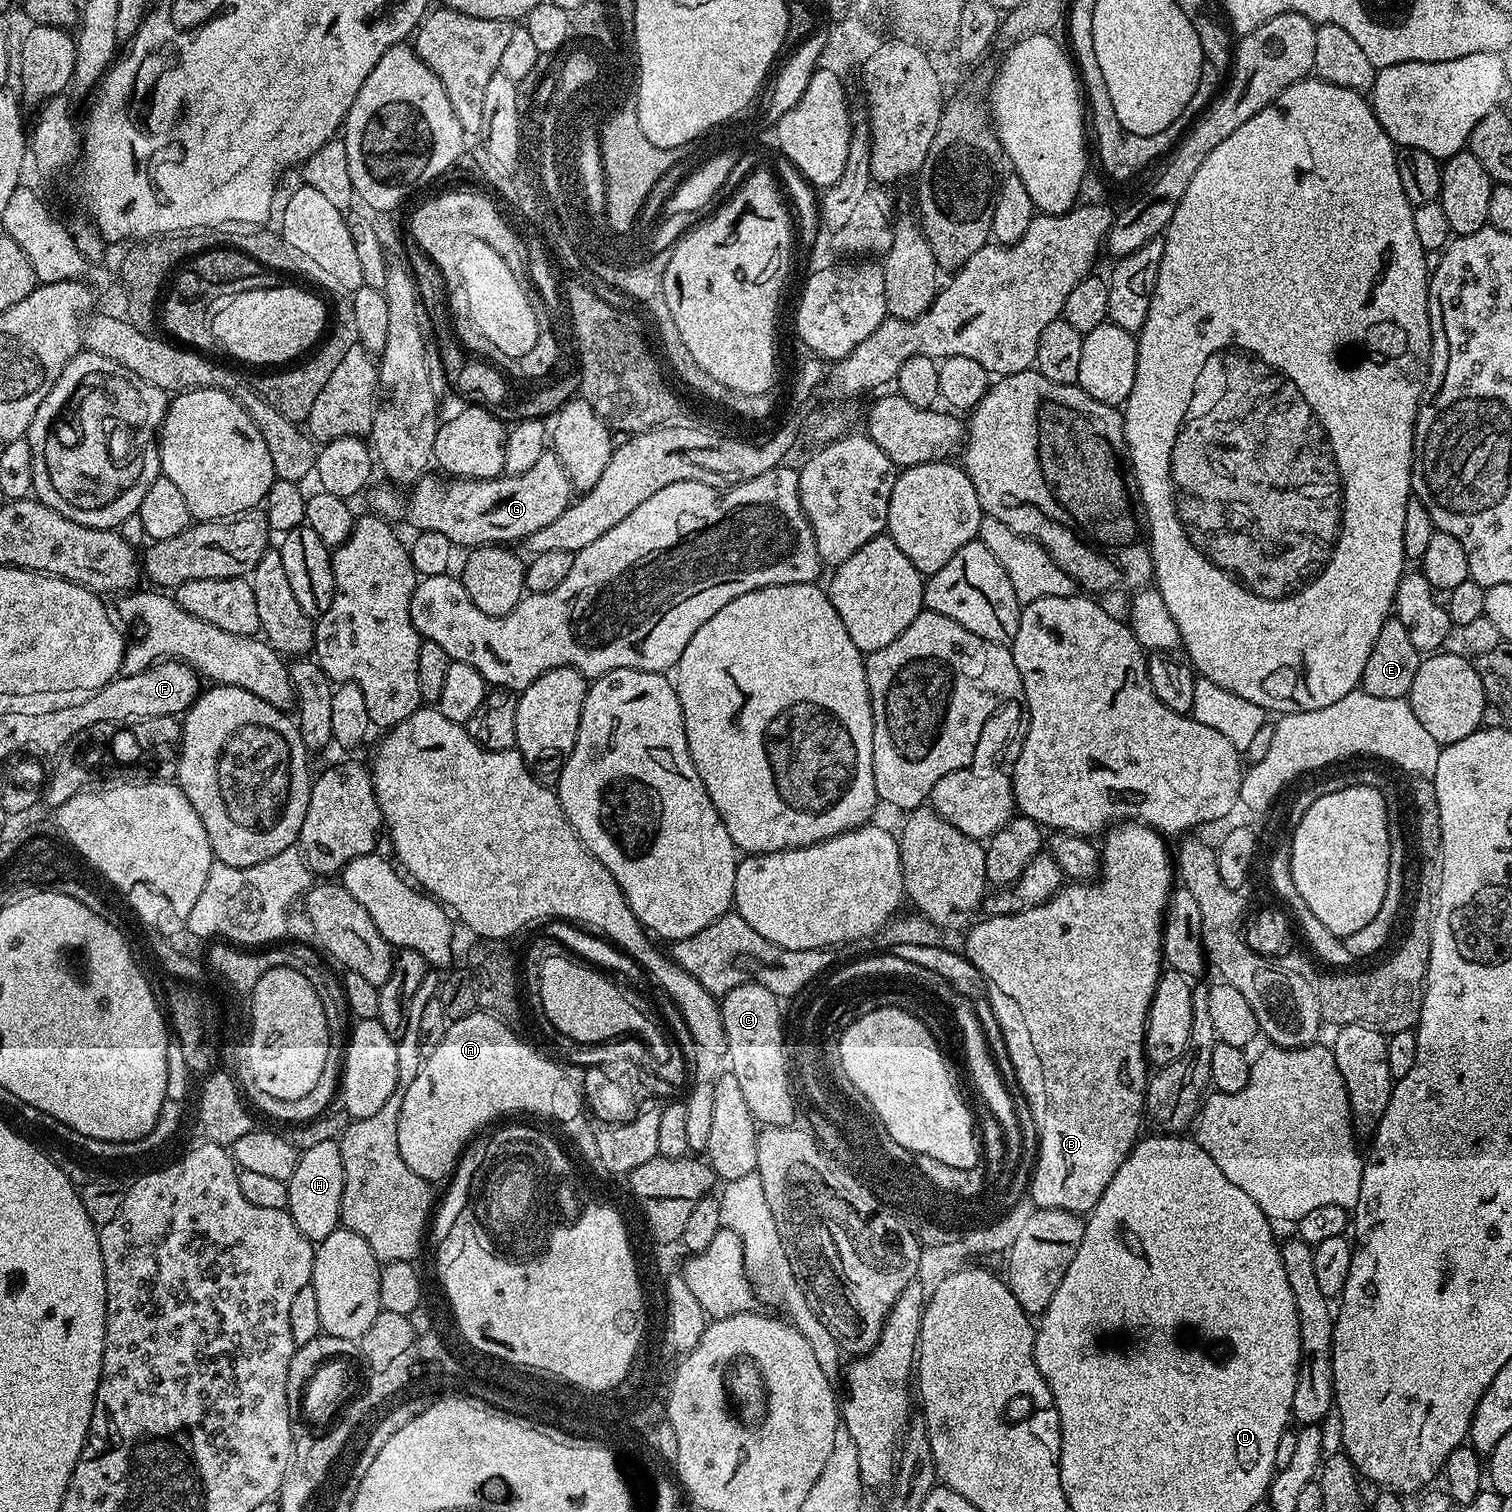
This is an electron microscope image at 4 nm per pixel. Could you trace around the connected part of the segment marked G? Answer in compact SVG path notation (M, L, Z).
M546 450L538 462L525 472L501 474L492 480L461 480L445 478L443 475L425 474L411 485L408 496L408 520L413 529L421 532L441 532L450 538L454 546L465 544L465 549L479 548L485 544L511 545L511 540L523 541L534 530L542 530L542 526L550 526L558 514L562 514L573 503L574 489L572 479L564 469L564 464L551 450Z

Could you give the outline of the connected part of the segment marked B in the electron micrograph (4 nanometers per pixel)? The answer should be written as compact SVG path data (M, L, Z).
M1120 822L1115 826L1109 827L1107 831L1103 833L1102 839L1104 839L1104 848L1102 844L1098 852L1100 856L1100 870L1098 879L1095 882L1068 882L1061 887L1059 892L1054 893L1049 900L1042 902L1038 906L1034 906L1030 910L1019 912L1018 914L1010 914L1009 916L988 916L987 918L983 918L984 920L977 919L975 923L967 929L966 935L968 935L968 937L964 940L964 948L962 947L963 955L967 956L975 971L979 973L980 976L984 975L985 978L983 977L983 979L987 981L993 989L996 987L1002 995L1009 996L1009 998L1016 1003L1016 1008L1020 1011L1021 1018L1024 1019L1024 1028L1028 1031L1028 1040L1032 1043L1033 1050L1036 1051L1036 1060L1040 1063L1040 1076L1044 1079L1044 1116L1042 1112L1042 1123L1038 1128L1040 1134L1040 1153L1036 1156L1036 1166L1030 1181L1030 1197L1032 1196L1033 1205L1035 1205L1036 1208L1061 1208L1067 1212L1075 1212L1077 1214L1087 1214L1091 1212L1092 1207L1098 1202L1098 1198L1106 1190L1106 1186L1110 1186L1110 1178L1114 1178L1114 1174L1118 1174L1118 1166L1122 1166L1122 1162L1130 1155L1133 1146L1141 1135L1140 1116L1142 1120L1146 1112L1146 1093L1148 1091L1148 1082L1150 1079L1150 1065L1144 1055L1144 1032L1148 1028L1148 1011L1152 1005L1154 990L1156 989L1157 982L1160 981L1160 974L1162 971L1162 945L1164 943L1164 917L1166 915L1169 899L1174 891L1174 883L1172 884L1172 876L1174 880L1174 860L1170 852L1168 856L1168 848L1164 845L1164 843L1166 843L1165 837L1157 832L1156 829L1149 828L1148 825L1139 822Z

